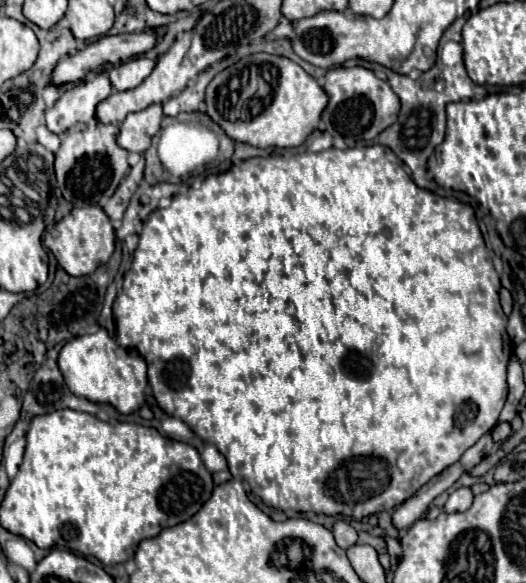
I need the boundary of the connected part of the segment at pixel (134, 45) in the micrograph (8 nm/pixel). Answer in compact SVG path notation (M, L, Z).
M144 30L144 32L132 32L132 34L116 34L116 36L102 36L100 40L96 42L90 42L86 44L84 50L72 54L72 56L66 56L58 62L58 66L54 68L54 74L52 74L52 82L54 84L66 84L66 82L78 82L82 80L90 70L96 70L98 66L102 64L120 64L120 62L128 62L132 56L138 56L138 54L144 54L148 50L152 50L158 42L158 32L154 30Z

